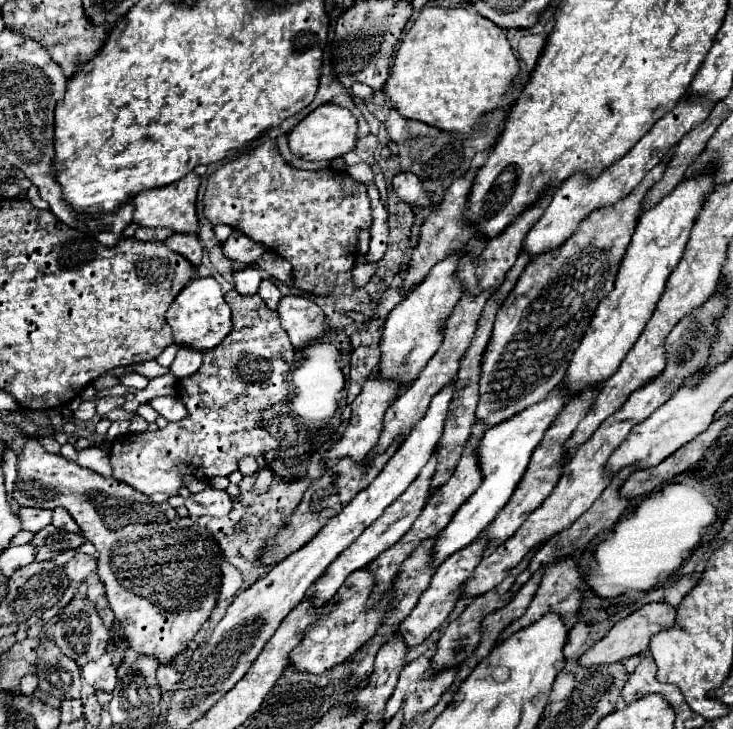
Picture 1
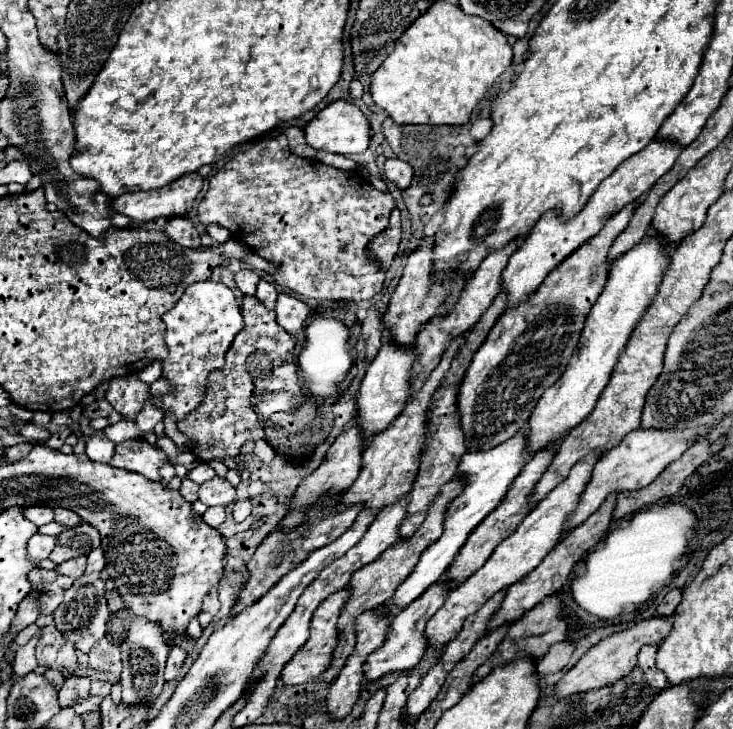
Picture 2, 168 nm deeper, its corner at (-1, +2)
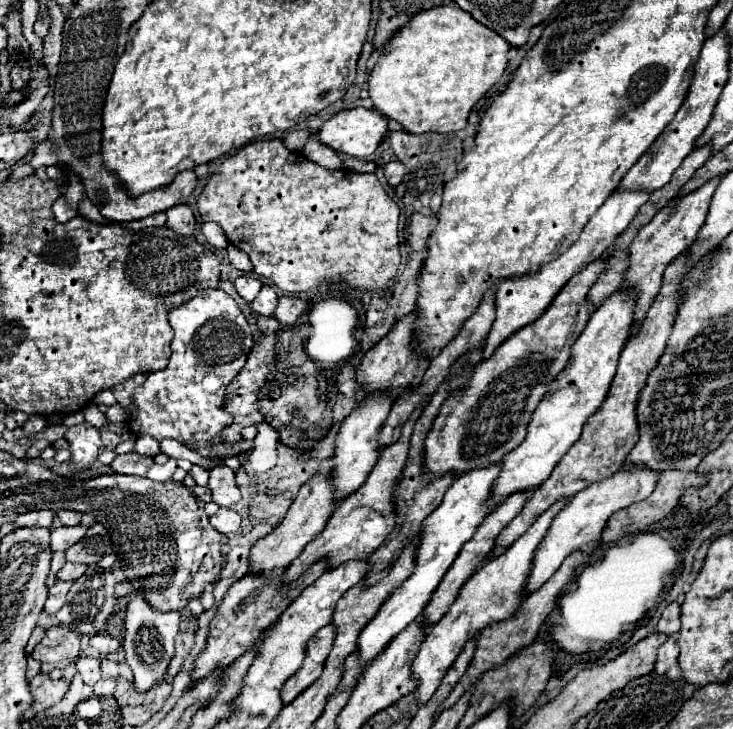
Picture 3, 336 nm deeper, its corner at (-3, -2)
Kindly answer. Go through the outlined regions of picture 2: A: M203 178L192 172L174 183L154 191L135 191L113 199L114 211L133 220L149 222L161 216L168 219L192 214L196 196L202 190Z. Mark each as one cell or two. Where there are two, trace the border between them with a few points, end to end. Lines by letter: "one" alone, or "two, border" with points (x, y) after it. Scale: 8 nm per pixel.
A: one

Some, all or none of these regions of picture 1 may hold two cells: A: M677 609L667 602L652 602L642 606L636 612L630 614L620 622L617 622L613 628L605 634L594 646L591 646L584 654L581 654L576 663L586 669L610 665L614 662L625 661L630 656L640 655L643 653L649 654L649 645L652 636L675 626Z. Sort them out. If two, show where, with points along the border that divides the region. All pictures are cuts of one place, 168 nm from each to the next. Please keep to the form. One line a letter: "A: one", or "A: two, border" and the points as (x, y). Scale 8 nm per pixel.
A: one

